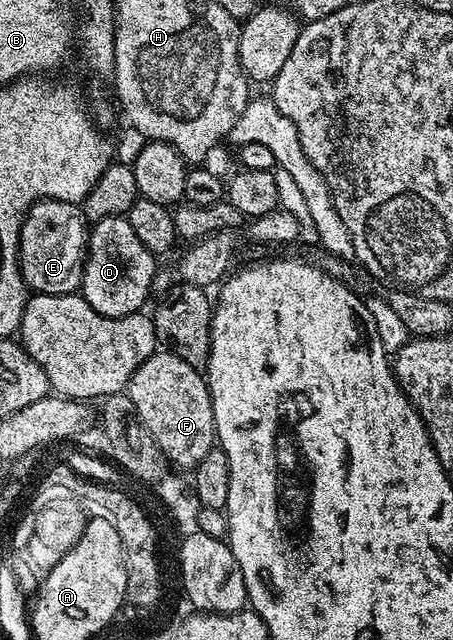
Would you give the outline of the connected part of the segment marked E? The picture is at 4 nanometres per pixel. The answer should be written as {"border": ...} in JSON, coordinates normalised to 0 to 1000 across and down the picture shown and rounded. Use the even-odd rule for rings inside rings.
{"border":[[[104,309],[73,317],[46,352],[38,411],[46,416],[46,434],[66,455],[84,459],[159,459],[179,452],[179,427],[188,417],[192,389],[192,345],[181,323],[168,316],[132,316]]]}

